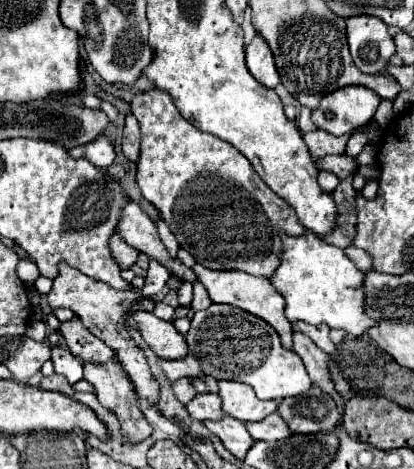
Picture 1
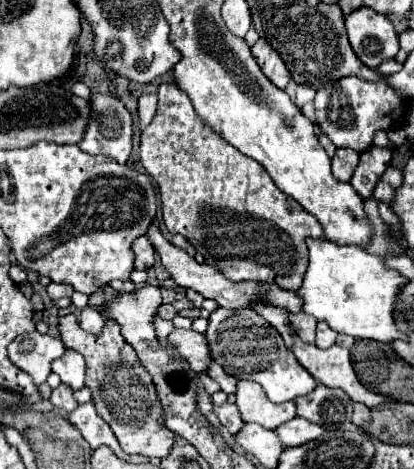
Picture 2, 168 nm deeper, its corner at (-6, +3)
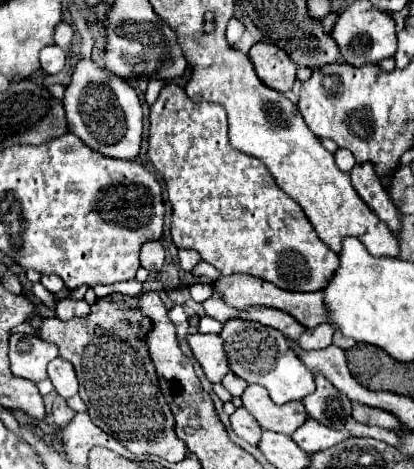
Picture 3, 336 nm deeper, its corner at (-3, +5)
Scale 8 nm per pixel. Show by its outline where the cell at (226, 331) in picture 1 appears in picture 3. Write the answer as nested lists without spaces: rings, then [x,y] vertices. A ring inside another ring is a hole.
[[[232,317],[232,321],[226,321],[222,325],[220,339],[224,341],[228,367],[246,383],[258,383],[266,387],[274,403],[282,405],[288,401],[300,401],[316,389],[314,375],[304,367],[304,363],[288,347],[286,337],[280,331],[260,325],[258,321],[240,321]]]

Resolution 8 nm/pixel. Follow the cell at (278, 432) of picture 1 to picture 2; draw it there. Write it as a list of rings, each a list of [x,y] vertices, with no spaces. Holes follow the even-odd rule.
[[[295,417],[295,419],[291,419],[291,423],[283,423],[283,427],[277,427],[275,433],[279,435],[279,439],[287,447],[299,447],[303,443],[319,439],[325,433],[325,429],[319,427],[317,423],[311,423],[307,419]]]

